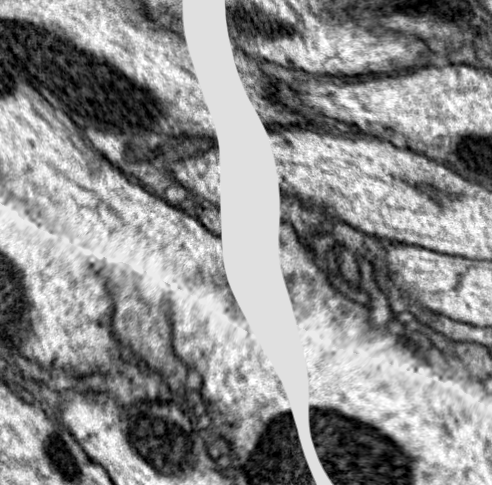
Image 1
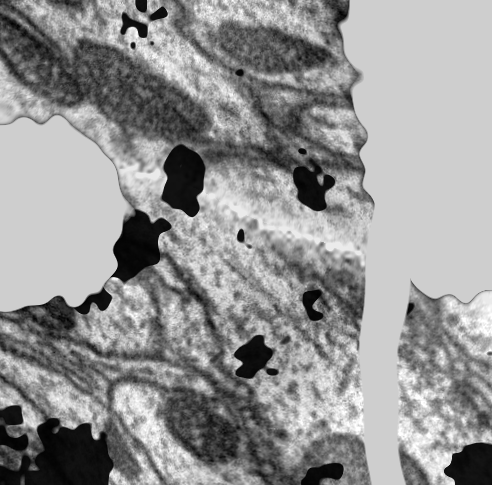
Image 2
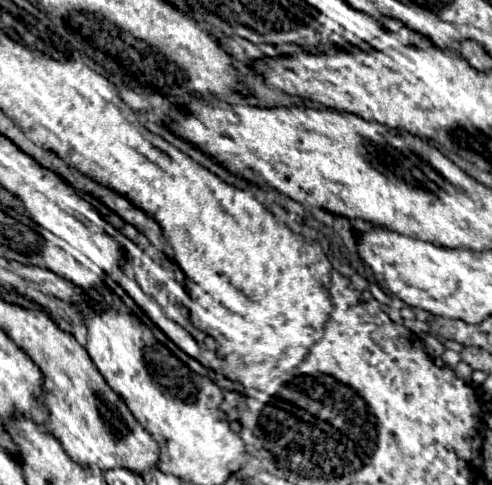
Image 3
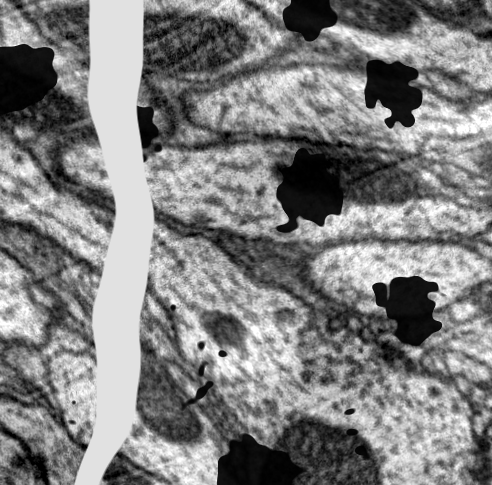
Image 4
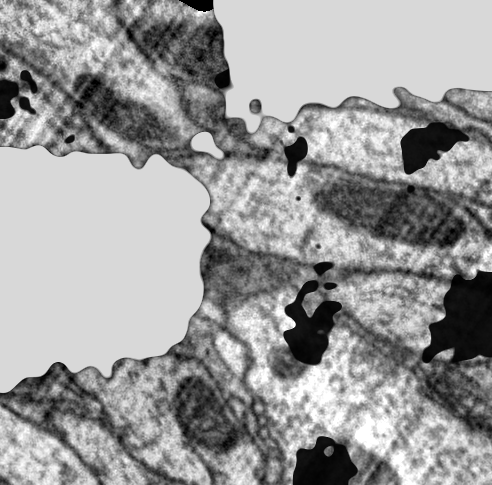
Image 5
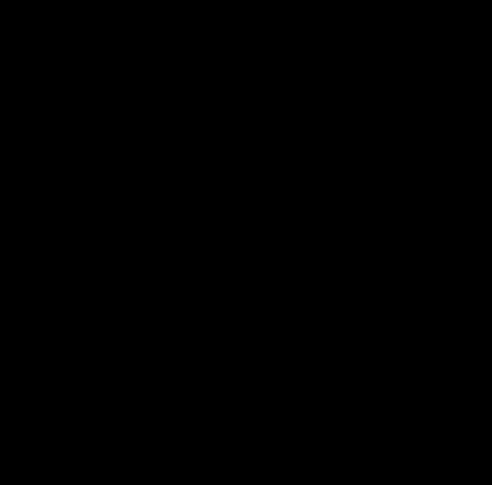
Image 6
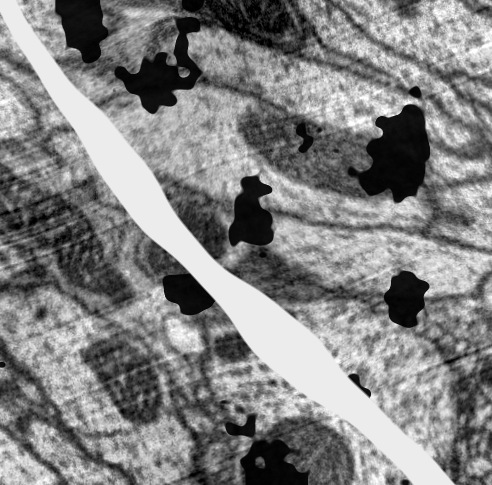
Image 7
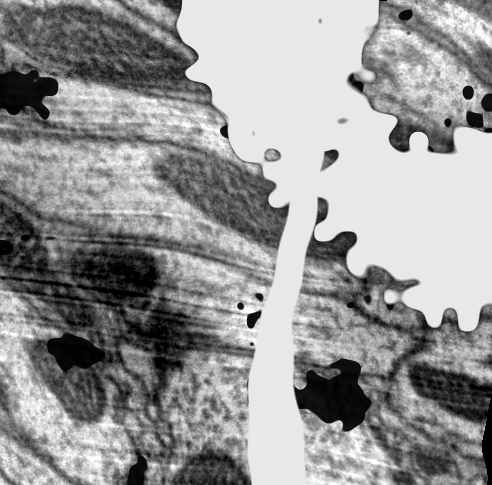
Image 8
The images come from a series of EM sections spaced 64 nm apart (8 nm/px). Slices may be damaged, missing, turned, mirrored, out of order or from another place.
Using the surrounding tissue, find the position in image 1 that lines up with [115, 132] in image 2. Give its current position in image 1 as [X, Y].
[66, 125]

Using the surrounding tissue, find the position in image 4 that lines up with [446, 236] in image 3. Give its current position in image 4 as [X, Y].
[416, 238]

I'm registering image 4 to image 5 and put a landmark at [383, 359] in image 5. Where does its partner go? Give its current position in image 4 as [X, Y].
[333, 329]

